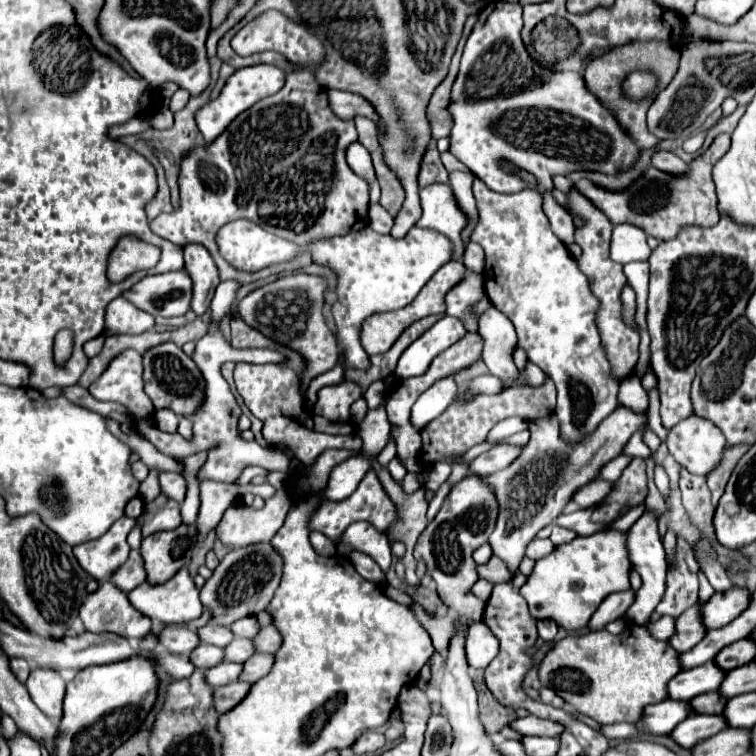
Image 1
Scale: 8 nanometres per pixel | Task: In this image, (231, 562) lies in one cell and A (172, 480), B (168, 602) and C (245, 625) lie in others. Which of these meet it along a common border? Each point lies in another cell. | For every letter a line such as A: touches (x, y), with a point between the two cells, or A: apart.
A: apart
B: touches (200, 598)
C: touches (240, 618)

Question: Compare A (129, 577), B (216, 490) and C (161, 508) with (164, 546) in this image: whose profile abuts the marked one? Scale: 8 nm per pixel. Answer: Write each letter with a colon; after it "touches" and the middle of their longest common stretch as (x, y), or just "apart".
A: touches (143, 564)
B: touches (196, 533)
C: touches (162, 530)

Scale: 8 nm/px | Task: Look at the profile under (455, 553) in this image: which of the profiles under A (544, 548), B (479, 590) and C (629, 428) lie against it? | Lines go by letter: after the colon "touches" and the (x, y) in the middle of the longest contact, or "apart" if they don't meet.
A: apart
B: touches (470, 590)
C: touches (498, 506)

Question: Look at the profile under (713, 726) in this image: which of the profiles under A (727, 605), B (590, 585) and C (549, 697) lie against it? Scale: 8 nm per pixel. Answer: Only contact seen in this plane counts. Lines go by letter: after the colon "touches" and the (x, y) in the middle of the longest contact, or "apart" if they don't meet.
A: apart
B: apart
C: apart

